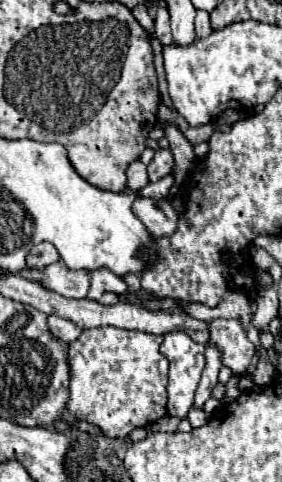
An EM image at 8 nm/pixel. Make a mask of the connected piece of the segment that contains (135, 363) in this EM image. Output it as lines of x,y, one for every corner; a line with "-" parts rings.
118,327
84,329
82,335
68,345
68,361
72,369
68,411
76,419
96,423
104,435
124,439
134,429
146,427
166,415
166,385
168,385
168,361
160,353
162,335
148,335
142,331
128,331

